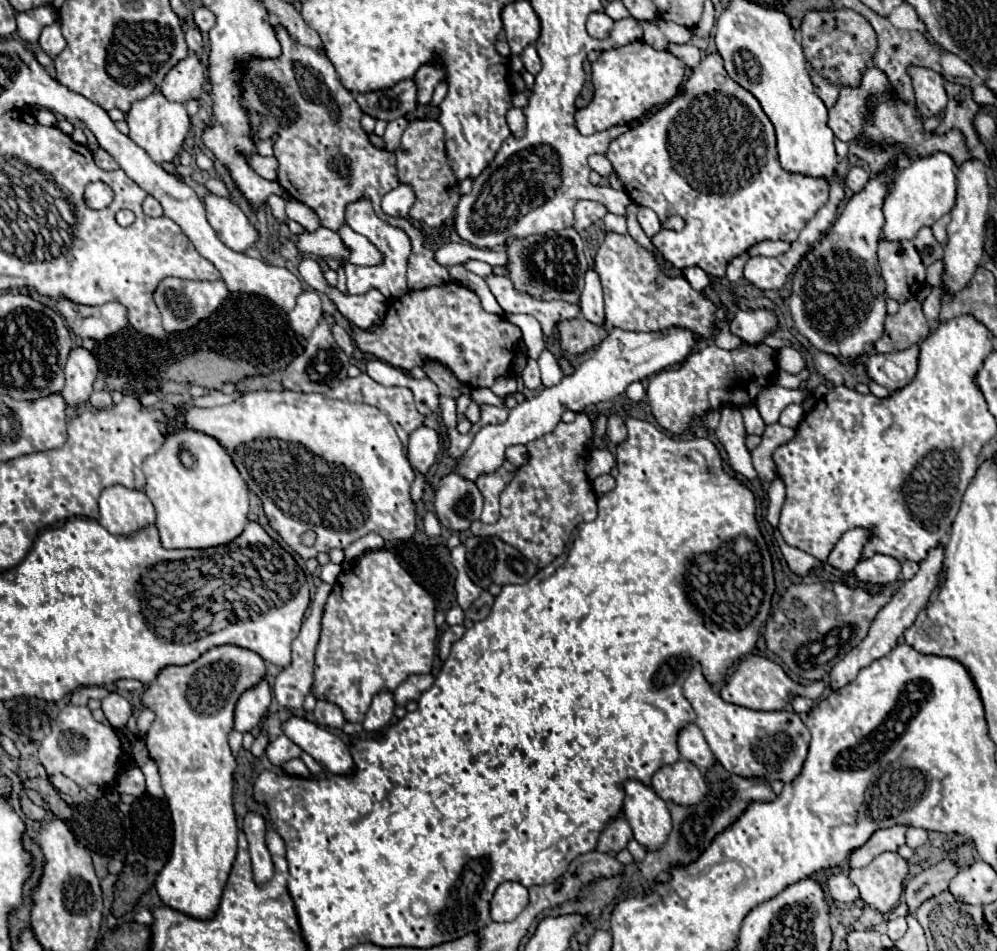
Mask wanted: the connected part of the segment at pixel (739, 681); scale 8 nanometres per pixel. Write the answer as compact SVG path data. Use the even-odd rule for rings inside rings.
M748 654L738 662L734 674L720 690L720 696L726 702L738 704L738 706L744 706L750 710L784 710L786 702L790 702L794 696L806 696L806 698L818 700L824 694L824 690L826 690L826 686L820 686L820 680L812 682L810 686L800 686L800 684L792 682L786 676L786 672L782 670L782 666L778 666L776 662L756 656L756 654Z

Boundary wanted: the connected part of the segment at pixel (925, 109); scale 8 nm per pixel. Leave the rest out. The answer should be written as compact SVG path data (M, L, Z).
M908 66L908 74L910 74L914 96L916 96L916 106L924 114L924 118L942 112L948 100L944 92L942 76L922 66Z

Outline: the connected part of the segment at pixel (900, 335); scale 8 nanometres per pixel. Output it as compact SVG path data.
M916 298L900 304L896 314L886 316L884 336L874 344L874 350L880 354L900 352L930 336L930 324L926 328L926 316L922 314L922 304Z

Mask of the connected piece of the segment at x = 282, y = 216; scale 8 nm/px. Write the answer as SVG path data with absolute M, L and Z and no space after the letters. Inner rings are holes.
M272 194L270 198L268 198L268 206L272 208L272 214L276 216L276 220L280 220L280 222L286 222L286 212L284 212L284 198L282 196L276 196L276 194Z

